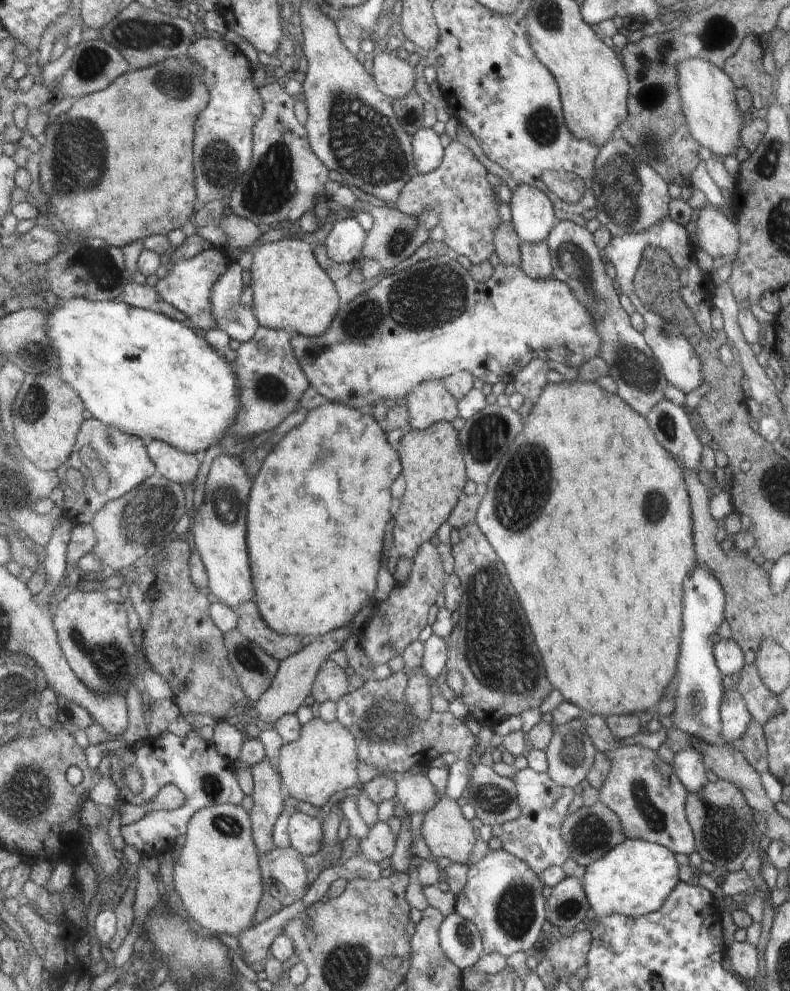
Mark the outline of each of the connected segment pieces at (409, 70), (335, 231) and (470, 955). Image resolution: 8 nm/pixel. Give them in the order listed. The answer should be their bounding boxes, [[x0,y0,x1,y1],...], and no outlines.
[[372,52,416,101],[326,218,366,263],[439,911,484,970]]

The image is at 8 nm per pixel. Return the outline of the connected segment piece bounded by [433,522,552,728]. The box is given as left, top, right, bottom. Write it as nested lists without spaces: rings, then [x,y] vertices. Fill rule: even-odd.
[[[474,522],[467,524],[459,530],[460,540],[456,546],[452,545],[452,556],[455,560],[453,572],[459,576],[462,583],[463,595],[458,609],[460,619],[448,636],[448,660],[442,672],[433,680],[436,694],[448,702],[459,698],[468,709],[468,718],[474,717],[477,722],[491,728],[502,726],[506,718],[514,718],[514,715],[526,714],[526,710],[538,710],[542,700],[552,692],[552,684],[546,678],[542,656],[534,644],[532,630],[526,622],[524,610],[518,602],[518,596],[508,580],[506,568],[502,560],[493,549],[493,545],[480,527]],[[450,670],[459,670],[466,681],[464,692],[457,697],[447,685],[446,677]]]

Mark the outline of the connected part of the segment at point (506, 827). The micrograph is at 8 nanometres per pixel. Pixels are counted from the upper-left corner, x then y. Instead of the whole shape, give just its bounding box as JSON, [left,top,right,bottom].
[499,767,576,874]

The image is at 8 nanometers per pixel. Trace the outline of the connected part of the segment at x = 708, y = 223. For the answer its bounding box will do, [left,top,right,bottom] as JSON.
[696,206,742,258]

